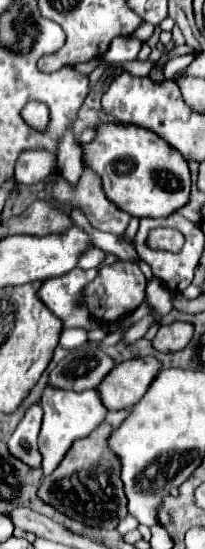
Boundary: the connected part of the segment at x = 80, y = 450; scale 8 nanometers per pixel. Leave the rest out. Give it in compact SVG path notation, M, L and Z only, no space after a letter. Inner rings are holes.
M103 422L87 438L75 440L57 470L43 478L37 496L57 508L59 512L75 518L87 526L101 526L113 530L121 518L127 516L127 496L121 484L121 462L115 452L109 452L109 436L113 428Z

